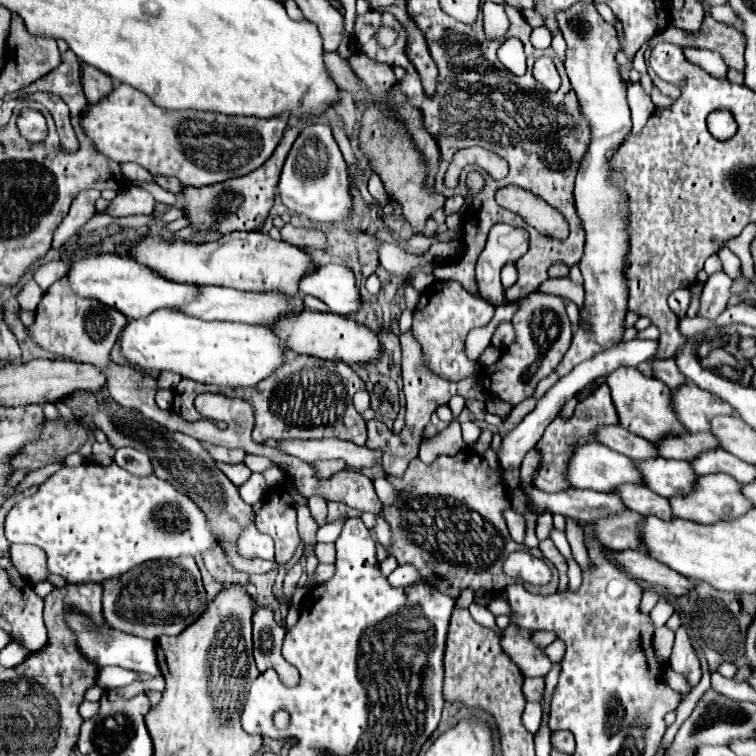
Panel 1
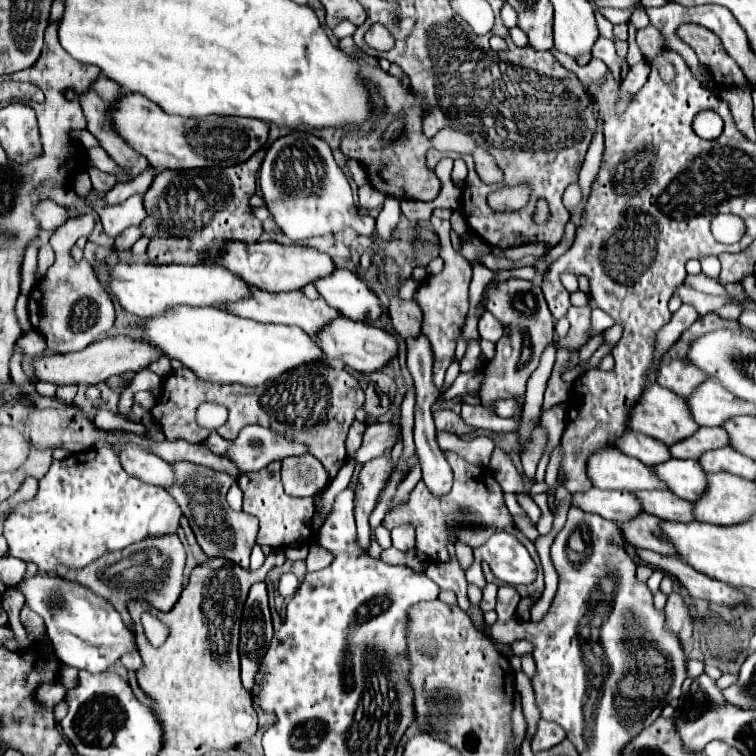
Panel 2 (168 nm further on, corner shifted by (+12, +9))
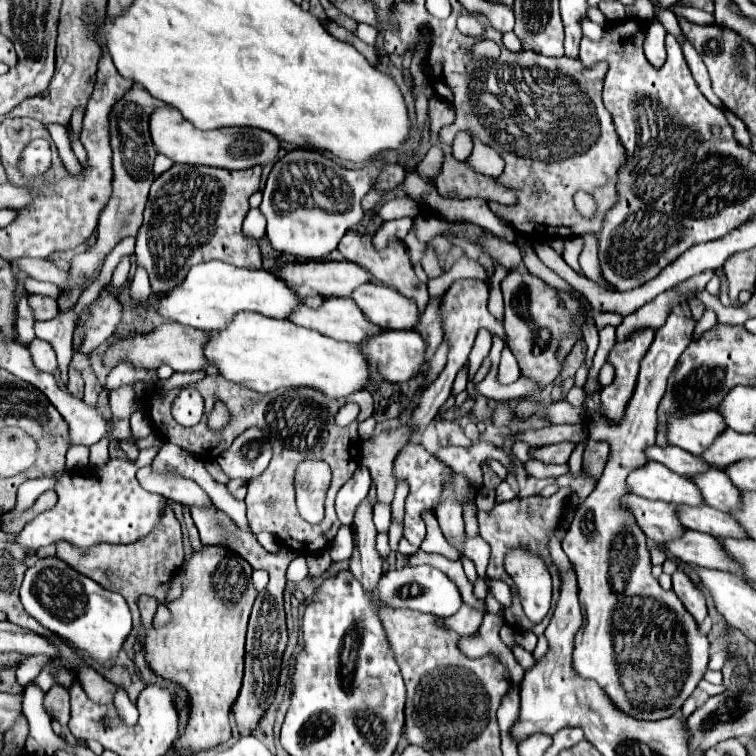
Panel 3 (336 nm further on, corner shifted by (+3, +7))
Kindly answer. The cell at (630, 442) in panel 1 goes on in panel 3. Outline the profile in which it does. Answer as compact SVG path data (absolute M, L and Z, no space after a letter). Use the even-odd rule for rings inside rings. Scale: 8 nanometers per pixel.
M655 445L655 447L649 447L645 453L651 461L663 463L671 471L675 471L675 473L687 477L687 479L697 477L701 473L707 473L709 469L717 469L717 465L711 465L705 459L701 459L697 455L691 455L691 453L687 453L679 447L673 447L673 445L669 445L669 447L657 447Z

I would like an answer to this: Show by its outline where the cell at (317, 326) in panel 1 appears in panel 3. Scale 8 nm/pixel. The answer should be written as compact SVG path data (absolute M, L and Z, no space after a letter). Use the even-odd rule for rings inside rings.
M387 329L381 335L375 335L361 345L363 345L363 353L369 357L369 365L373 365L373 373L379 371L379 375L391 383L405 383L405 381L413 379L419 373L421 365L427 361L425 359L427 345L421 339L421 335L415 331L391 331L391 329Z

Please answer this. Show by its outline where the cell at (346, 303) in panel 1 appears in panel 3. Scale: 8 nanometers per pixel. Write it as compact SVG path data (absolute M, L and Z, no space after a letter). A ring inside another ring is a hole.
M365 283L351 297L363 313L383 329L413 329L419 325L419 311L413 299L403 297L381 283Z

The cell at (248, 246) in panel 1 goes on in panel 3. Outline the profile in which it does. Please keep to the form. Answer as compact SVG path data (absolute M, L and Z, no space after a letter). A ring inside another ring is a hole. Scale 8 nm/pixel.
M329 261L329 263L287 263L287 265L279 265L277 267L277 275L287 281L287 285L301 297L309 297L309 295L321 295L321 297L351 297L351 293L363 285L363 283L371 283L373 275L351 261Z

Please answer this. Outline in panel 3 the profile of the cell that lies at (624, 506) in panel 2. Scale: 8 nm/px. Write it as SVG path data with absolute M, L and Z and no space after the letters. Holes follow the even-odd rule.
M627 495L625 503L631 507L633 515L637 517L637 523L651 541L665 545L685 533L685 525L679 521L677 505L649 501L637 495Z

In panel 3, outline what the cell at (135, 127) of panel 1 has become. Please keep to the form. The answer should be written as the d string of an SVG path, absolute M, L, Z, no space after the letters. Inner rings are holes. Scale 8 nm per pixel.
M157 109L149 121L149 131L157 153L167 155L175 163L187 165L209 165L223 169L249 169L255 165L267 165L277 157L279 141L261 129L215 129L201 131L193 127L177 109Z

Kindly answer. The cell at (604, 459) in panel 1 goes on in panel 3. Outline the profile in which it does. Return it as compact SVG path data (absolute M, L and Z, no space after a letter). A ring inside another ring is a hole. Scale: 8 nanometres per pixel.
M649 461L645 467L635 469L627 477L629 489L645 499L651 501L667 501L673 505L703 505L703 497L699 487L685 479L661 463Z

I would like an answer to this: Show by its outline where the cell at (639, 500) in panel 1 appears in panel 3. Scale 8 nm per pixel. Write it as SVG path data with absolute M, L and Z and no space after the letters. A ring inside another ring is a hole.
M701 505L701 507L679 507L679 517L681 523L687 529L695 529L701 533L709 533L713 537L741 537L741 539L749 539L747 531L733 521L733 517L729 513L717 511L709 505Z

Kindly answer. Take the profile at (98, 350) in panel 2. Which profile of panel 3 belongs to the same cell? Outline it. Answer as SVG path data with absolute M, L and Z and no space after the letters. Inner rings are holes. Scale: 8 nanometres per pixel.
M165 323L151 333L133 333L127 339L121 339L117 345L109 347L105 353L105 365L115 367L119 361L129 361L135 367L143 369L157 369L163 363L169 365L173 371L199 371L209 365L203 349L209 341L209 333L201 329L193 329L181 323Z

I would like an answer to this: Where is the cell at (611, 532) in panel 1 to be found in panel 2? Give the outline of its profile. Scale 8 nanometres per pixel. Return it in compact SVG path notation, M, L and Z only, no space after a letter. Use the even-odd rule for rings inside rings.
M640 513L638 517L634 517L630 521L618 521L616 525L620 527L626 543L630 543L634 547L652 549L662 555L668 555L668 553L674 555L674 547L672 547L672 543L668 543L668 539L664 539L664 535L660 535L658 523L660 523L658 517Z

